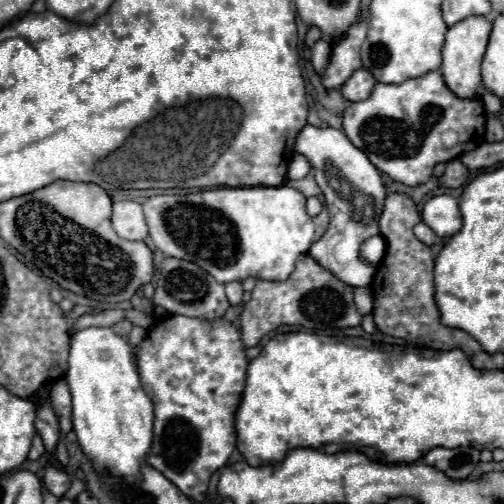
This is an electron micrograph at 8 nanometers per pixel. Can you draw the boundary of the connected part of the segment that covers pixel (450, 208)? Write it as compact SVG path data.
M450 195L432 197L422 209L422 221L440 237L456 235L462 225L458 201Z

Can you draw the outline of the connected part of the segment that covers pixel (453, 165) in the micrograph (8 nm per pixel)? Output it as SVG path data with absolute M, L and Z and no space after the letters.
M452 159L446 163L446 171L440 177L440 185L448 187L448 189L456 189L456 187L464 185L466 179L468 179L468 169L458 159Z

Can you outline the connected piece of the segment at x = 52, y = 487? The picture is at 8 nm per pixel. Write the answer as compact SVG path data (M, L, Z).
M48 467L44 473L44 485L52 495L62 499L64 493L70 489L70 477L66 473L54 469L54 467Z

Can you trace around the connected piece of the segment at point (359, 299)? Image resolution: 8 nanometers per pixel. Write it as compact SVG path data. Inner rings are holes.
M356 287L354 297L356 297L356 307L360 309L362 315L368 315L374 311L374 295L370 287Z

